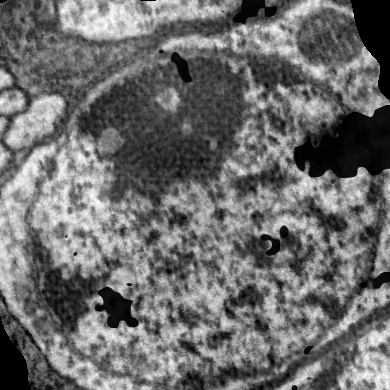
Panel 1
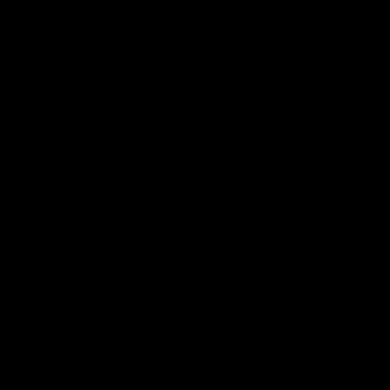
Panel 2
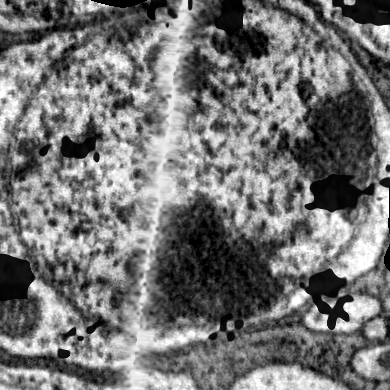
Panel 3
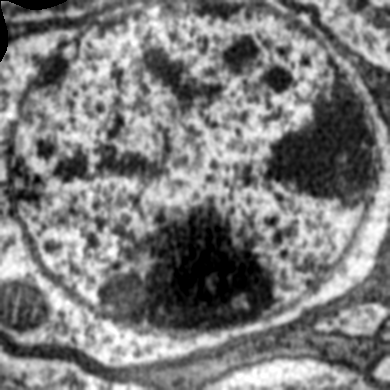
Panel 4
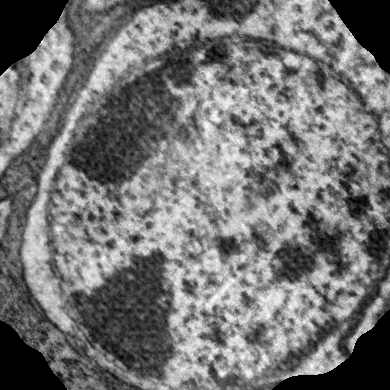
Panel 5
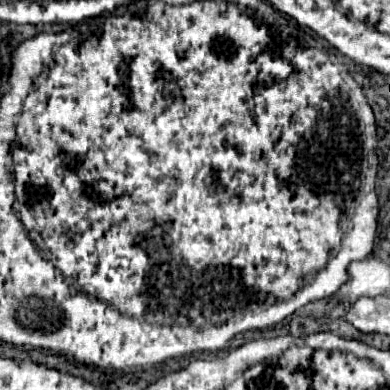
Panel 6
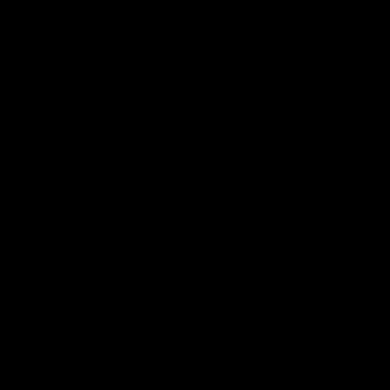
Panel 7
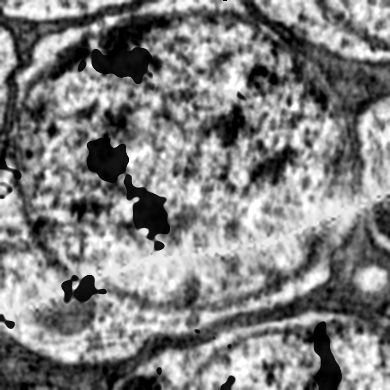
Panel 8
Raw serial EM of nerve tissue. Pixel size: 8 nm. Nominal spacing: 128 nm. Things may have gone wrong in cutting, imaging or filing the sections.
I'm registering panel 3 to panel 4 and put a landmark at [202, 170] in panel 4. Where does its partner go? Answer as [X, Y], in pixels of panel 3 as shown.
[202, 162]

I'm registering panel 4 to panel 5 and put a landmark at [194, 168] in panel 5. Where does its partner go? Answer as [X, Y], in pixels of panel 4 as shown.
[177, 215]

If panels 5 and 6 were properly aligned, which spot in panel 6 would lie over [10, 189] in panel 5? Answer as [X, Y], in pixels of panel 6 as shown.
[322, 329]

